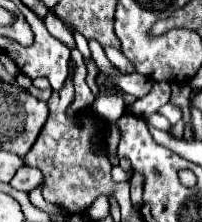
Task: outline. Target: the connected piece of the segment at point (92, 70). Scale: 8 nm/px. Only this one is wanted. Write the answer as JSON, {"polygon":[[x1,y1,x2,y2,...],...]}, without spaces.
{"polygon":[[92,58,89,60,85,60,85,65,87,67,86,83,88,84,92,93,95,96,97,96,99,89,98,89,97,85,95,84,95,79,96,79,96,75,98,74,98,68]]}

